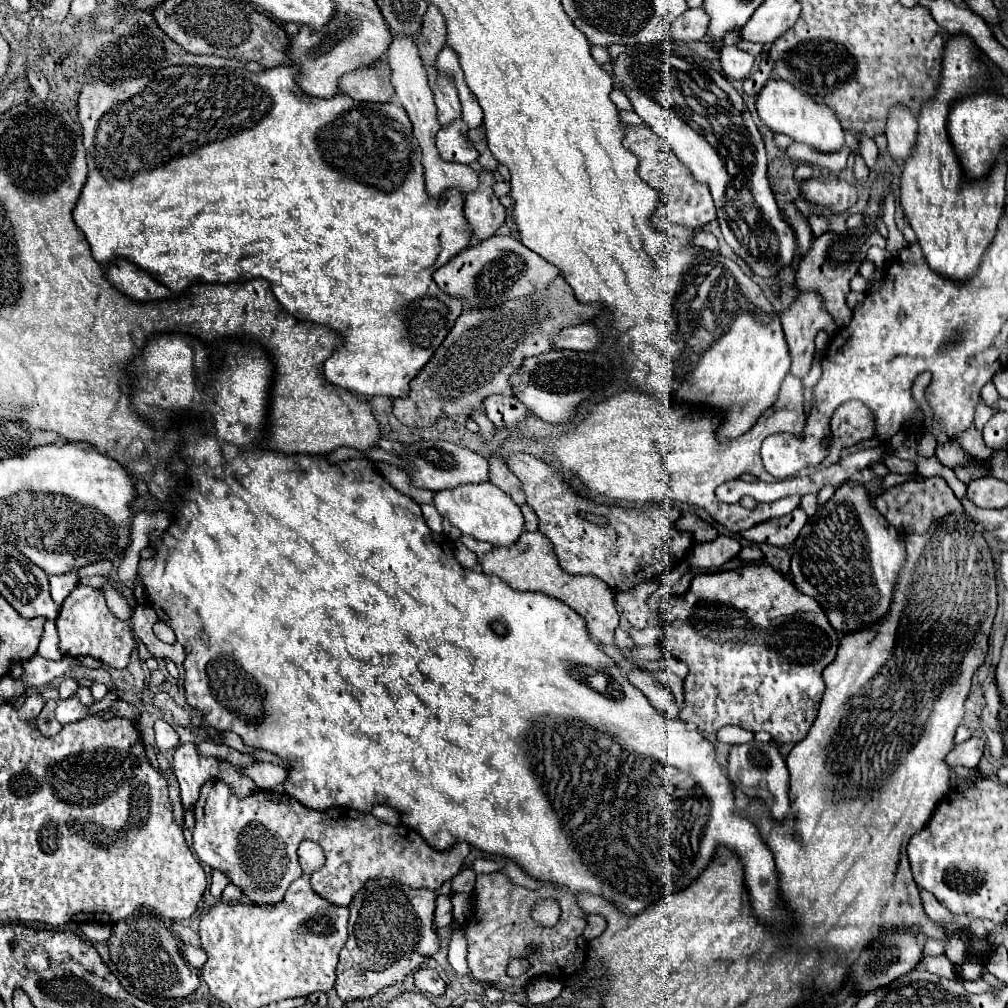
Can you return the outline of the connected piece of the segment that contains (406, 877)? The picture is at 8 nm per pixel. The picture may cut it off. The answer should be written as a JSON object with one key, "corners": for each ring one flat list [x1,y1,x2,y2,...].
{"corners":[[205,783,201,787,201,795,195,803,195,831,193,831,193,849,203,863,213,869,219,869,229,875,231,883,235,883,243,895,247,895,253,903,277,903,283,899,287,887,303,875,303,869,297,859,297,847,301,841,309,839,323,847,325,851,325,865,311,873,311,887,317,895,327,899,335,905,349,905,353,895,361,889,361,885,375,877,389,877,407,887,427,887,439,889,445,881,451,881,463,867,463,859,469,853,467,843,455,843,451,849,437,851,429,847,423,837,405,825,389,825,371,813,363,813,357,809,327,809,327,811,313,811,303,807,289,795,257,791,247,799,239,799,231,793,231,789,223,783]]}

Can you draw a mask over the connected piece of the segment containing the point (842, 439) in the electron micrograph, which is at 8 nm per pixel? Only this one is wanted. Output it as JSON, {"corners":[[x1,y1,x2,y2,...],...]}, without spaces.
{"corners":[[853,399,840,405,831,418,832,436,827,443,829,454,821,465,837,463,844,447,871,438,875,426,875,415,862,402]]}

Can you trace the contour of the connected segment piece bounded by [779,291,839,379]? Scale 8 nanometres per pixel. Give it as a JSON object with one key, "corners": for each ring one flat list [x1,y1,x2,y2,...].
{"corners":[[803,291,797,295,797,299,779,313,781,323,783,323,783,331,785,331,785,339,789,343,789,353,791,353,791,375,803,379,809,369,811,369,811,361,813,361,813,353,815,353,815,335,817,331,827,331,829,335,837,333,837,325,833,321,833,317,823,309,823,297,821,293,815,291]]}

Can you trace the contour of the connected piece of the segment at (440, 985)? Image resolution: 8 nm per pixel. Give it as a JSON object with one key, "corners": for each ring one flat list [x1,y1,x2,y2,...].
{"corners":[[421,967,415,971,415,987,421,993,431,993,431,995,443,995,445,993,445,983,439,977,439,973,435,969,429,967]]}

